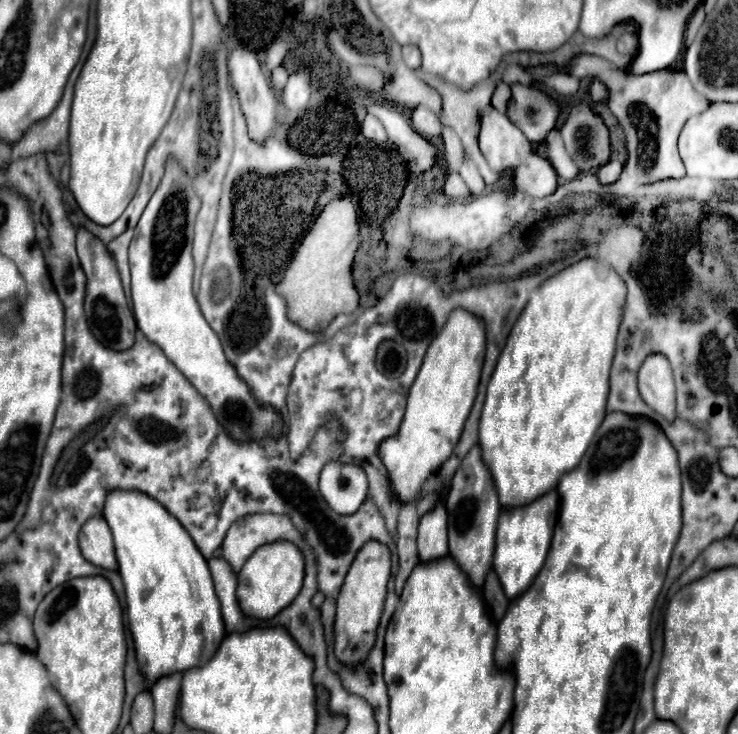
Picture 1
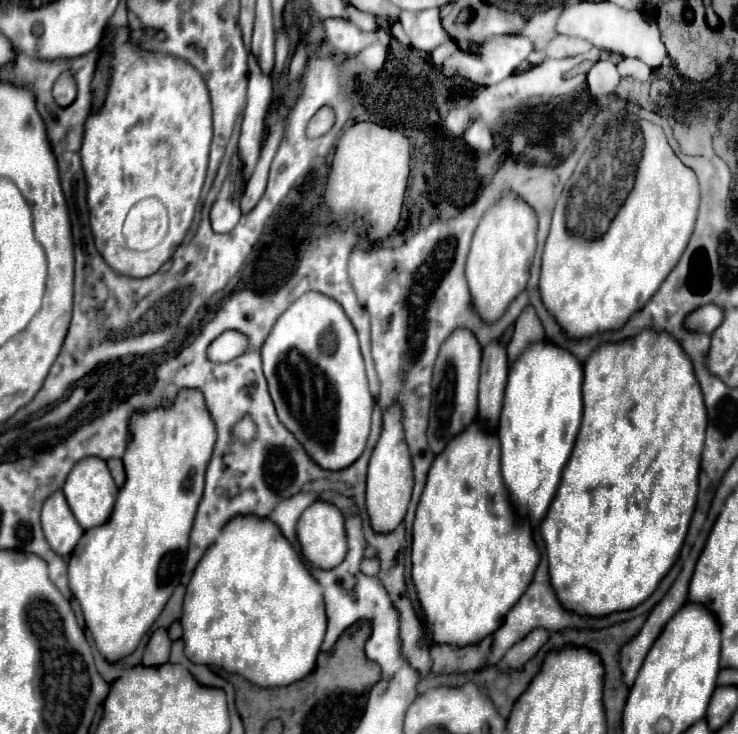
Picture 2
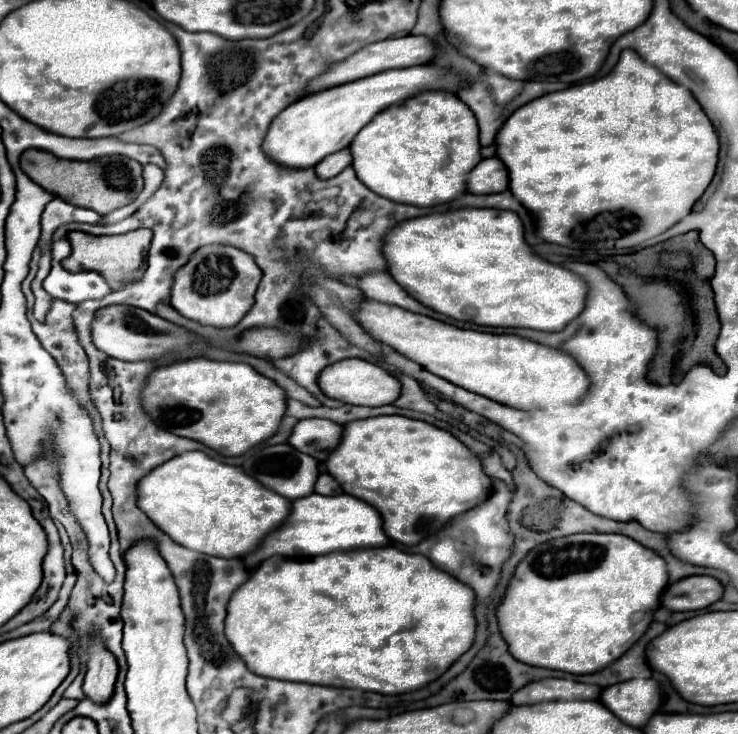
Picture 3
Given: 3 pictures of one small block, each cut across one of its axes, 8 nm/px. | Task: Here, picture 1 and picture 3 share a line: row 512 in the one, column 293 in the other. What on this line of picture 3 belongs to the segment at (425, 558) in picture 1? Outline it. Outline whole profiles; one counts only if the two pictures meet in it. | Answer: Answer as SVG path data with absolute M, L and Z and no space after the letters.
M310 418L298 420L294 424L288 444L296 446L300 452L314 456L316 460L324 460L330 454L330 450L338 446L340 436L342 436L340 424L322 418Z

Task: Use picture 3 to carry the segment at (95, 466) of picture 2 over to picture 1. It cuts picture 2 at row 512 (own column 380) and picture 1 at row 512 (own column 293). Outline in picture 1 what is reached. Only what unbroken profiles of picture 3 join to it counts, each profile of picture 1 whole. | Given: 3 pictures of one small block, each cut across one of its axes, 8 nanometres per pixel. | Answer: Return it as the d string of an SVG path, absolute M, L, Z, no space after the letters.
M114 490L106 498L102 516L112 530L118 572L126 590L128 628L150 692L160 678L202 668L216 654L226 636L220 602L206 558L160 502L138 490Z

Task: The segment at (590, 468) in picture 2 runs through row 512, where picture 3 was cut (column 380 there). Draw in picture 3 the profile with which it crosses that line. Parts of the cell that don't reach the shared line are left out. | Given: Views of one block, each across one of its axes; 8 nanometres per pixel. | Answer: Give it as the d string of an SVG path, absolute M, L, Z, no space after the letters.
M382 546L382 548L358 548L350 552L330 552L326 556L314 556L304 562L296 562L284 556L274 556L264 560L256 572L250 576L246 584L242 584L228 602L228 614L224 620L224 634L232 644L234 652L244 658L246 666L264 678L276 680L290 680L290 682L308 682L308 684L322 684L322 686L336 686L336 688L358 688L370 690L380 694L404 694L418 690L440 674L448 670L448 666L458 660L474 642L476 636L476 620L474 620L474 592L464 582L456 580L448 572L436 568L426 556L422 554L408 554L398 550L396 546Z

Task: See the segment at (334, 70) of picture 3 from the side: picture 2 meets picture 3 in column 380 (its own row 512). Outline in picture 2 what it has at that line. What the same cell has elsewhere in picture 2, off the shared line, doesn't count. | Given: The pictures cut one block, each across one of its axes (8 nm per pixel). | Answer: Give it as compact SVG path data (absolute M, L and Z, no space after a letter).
M60 490L44 502L40 522L50 548L60 556L68 556L84 534L84 528L80 528L72 516L68 502Z

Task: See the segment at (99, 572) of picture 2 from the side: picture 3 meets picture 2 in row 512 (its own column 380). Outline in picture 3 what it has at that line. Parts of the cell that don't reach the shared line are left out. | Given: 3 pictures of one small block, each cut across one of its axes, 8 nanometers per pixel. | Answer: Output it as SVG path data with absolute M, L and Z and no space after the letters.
M420 92L400 104L392 104L384 112L378 112L370 124L366 124L350 144L352 168L356 176L376 194L412 206L436 206L454 200L466 192L466 176L480 158L478 124L472 110L452 92Z

